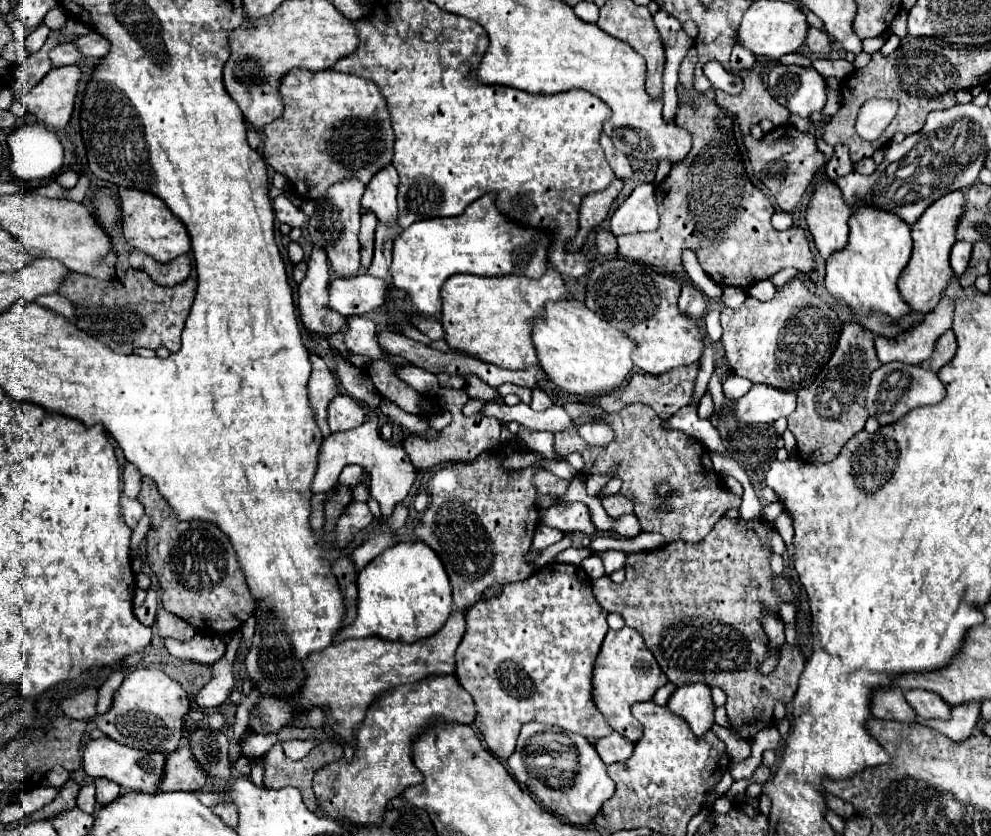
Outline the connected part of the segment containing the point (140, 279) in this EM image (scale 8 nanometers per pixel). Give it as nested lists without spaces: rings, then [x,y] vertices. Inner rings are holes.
[[[127,269],[121,273],[121,277],[111,281],[71,273],[71,277],[67,277],[61,285],[59,295],[73,301],[79,329],[103,341],[113,351],[131,353],[135,347],[167,347],[171,353],[175,353],[181,347],[181,331],[193,305],[195,287],[195,277],[187,277],[175,287],[163,287],[157,285],[149,275],[137,269]]]

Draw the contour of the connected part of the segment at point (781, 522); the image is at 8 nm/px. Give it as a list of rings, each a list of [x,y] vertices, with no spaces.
[[[783,511],[783,513],[775,519],[775,525],[777,525],[779,535],[783,537],[785,545],[787,545],[787,547],[791,547],[791,543],[793,543],[793,525],[791,525],[791,521],[789,521],[787,511]]]

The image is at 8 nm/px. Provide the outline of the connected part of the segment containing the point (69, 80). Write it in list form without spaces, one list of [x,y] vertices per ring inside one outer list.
[[[79,65],[51,69],[41,83],[25,91],[19,101],[31,115],[37,117],[39,123],[53,129],[63,129],[71,121],[75,109],[81,73],[83,71]]]

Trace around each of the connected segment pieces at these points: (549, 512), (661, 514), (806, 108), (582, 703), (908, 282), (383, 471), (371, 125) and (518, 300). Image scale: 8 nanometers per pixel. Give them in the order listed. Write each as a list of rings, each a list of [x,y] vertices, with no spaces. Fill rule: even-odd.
[[[559,503],[549,509],[539,511],[539,523],[555,527],[563,533],[581,531],[589,537],[597,535],[597,527],[589,519],[589,509],[585,503]]]
[[[641,403],[629,405],[619,413],[607,413],[603,417],[585,415],[577,421],[589,421],[589,419],[603,419],[617,429],[617,435],[609,447],[589,447],[577,431],[561,431],[555,433],[555,453],[557,459],[565,459],[571,453],[579,453],[585,461],[583,475],[595,475],[595,473],[607,473],[611,467],[617,467],[613,471],[613,477],[619,477],[623,481],[621,495],[631,499],[635,505],[635,515],[641,523],[641,529],[647,533],[661,533],[667,543],[671,541],[701,541],[713,525],[729,511],[739,509],[741,497],[733,495],[727,487],[723,487],[721,477],[711,469],[711,455],[693,439],[691,435],[677,431],[677,429],[665,429],[665,419],[657,417],[657,413],[651,407],[645,407]],[[659,483],[667,483],[671,489],[665,497],[659,495]]]
[[[775,63],[767,75],[767,87],[775,101],[785,105],[791,115],[809,119],[813,113],[821,113],[825,107],[825,79],[815,69],[805,69],[797,65],[781,65]]]
[[[549,563],[525,581],[505,583],[495,597],[481,599],[467,611],[467,631],[455,653],[455,677],[471,693],[477,705],[475,725],[495,757],[505,761],[513,755],[521,725],[529,721],[559,725],[589,741],[613,731],[593,703],[593,665],[609,629],[605,617],[607,611],[591,593],[589,575],[581,567],[563,563]]]
[[[951,191],[949,195],[937,199],[933,205],[927,207],[927,211],[917,219],[917,223],[911,227],[913,237],[913,255],[901,273],[901,297],[915,309],[915,311],[933,311],[941,299],[943,289],[953,279],[953,269],[949,265],[949,253],[955,245],[957,225],[961,215],[965,213],[965,191]]]
[[[375,413],[371,415],[371,421],[363,423],[361,427],[351,429],[351,431],[331,433],[323,441],[323,453],[319,455],[319,469],[317,469],[317,475],[313,479],[313,493],[329,491],[331,487],[335,487],[341,469],[345,465],[349,465],[349,463],[361,465],[361,467],[365,467],[371,473],[371,491],[373,491],[373,497],[381,505],[383,519],[389,519],[389,515],[393,513],[397,501],[405,499],[405,495],[409,493],[409,489],[413,485],[413,481],[415,481],[415,467],[413,467],[411,459],[405,455],[403,447],[389,445],[379,435],[379,425],[377,425]]]
[[[291,69],[283,79],[279,93],[285,103],[285,111],[279,119],[261,129],[263,133],[263,157],[265,161],[291,183],[291,189],[301,199],[321,199],[327,189],[347,179],[359,179],[369,185],[373,175],[391,165],[395,133],[389,119],[389,109],[379,87],[359,75],[337,73],[335,69],[305,71]]]
[[[549,267],[543,277],[537,279],[523,275],[453,275],[443,283],[441,299],[441,321],[447,333],[445,341],[453,349],[467,351],[469,355],[503,369],[527,369],[539,363],[531,339],[531,319],[541,319],[549,301],[573,299],[573,295],[563,283],[561,273]]]

